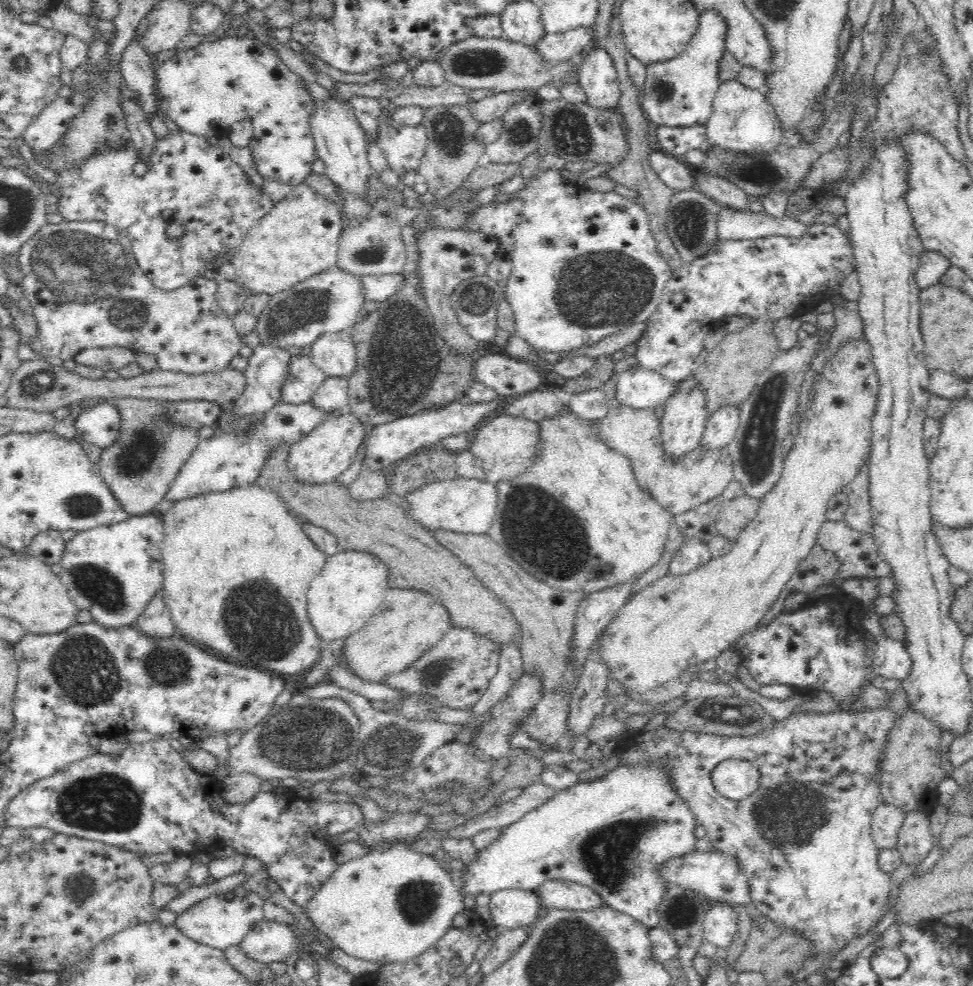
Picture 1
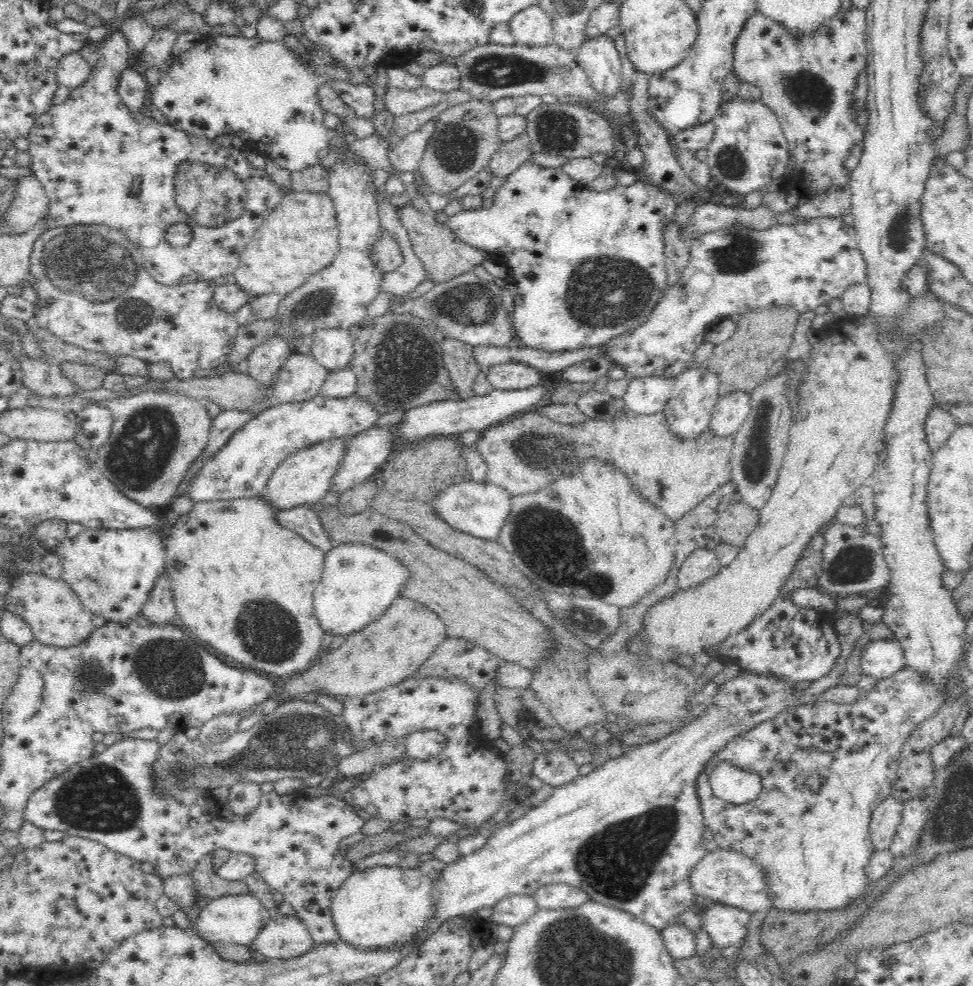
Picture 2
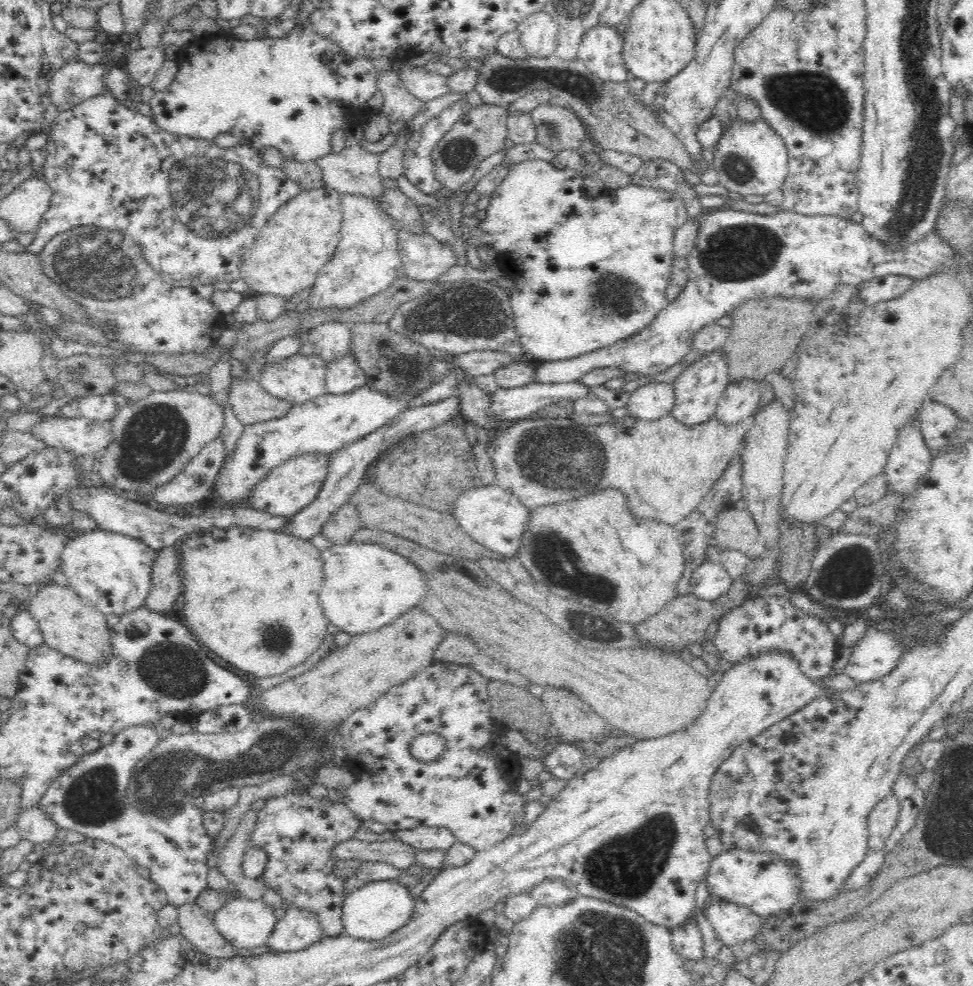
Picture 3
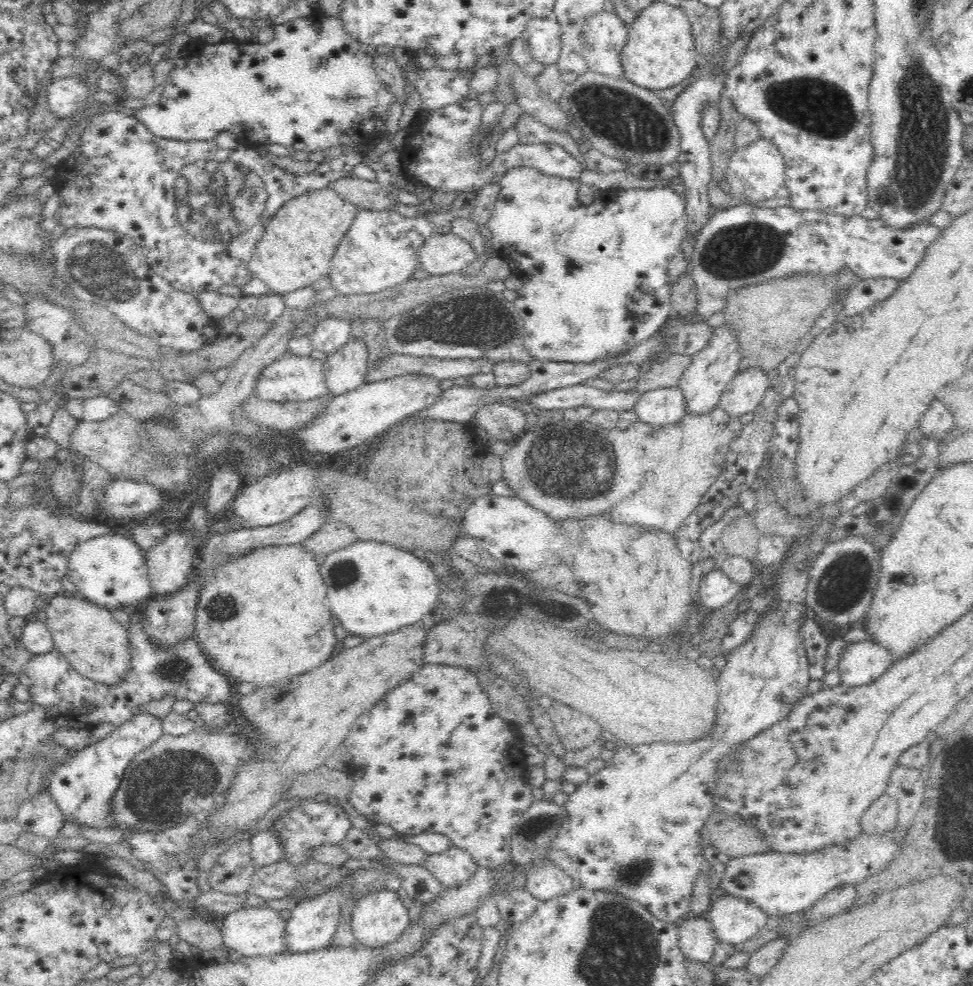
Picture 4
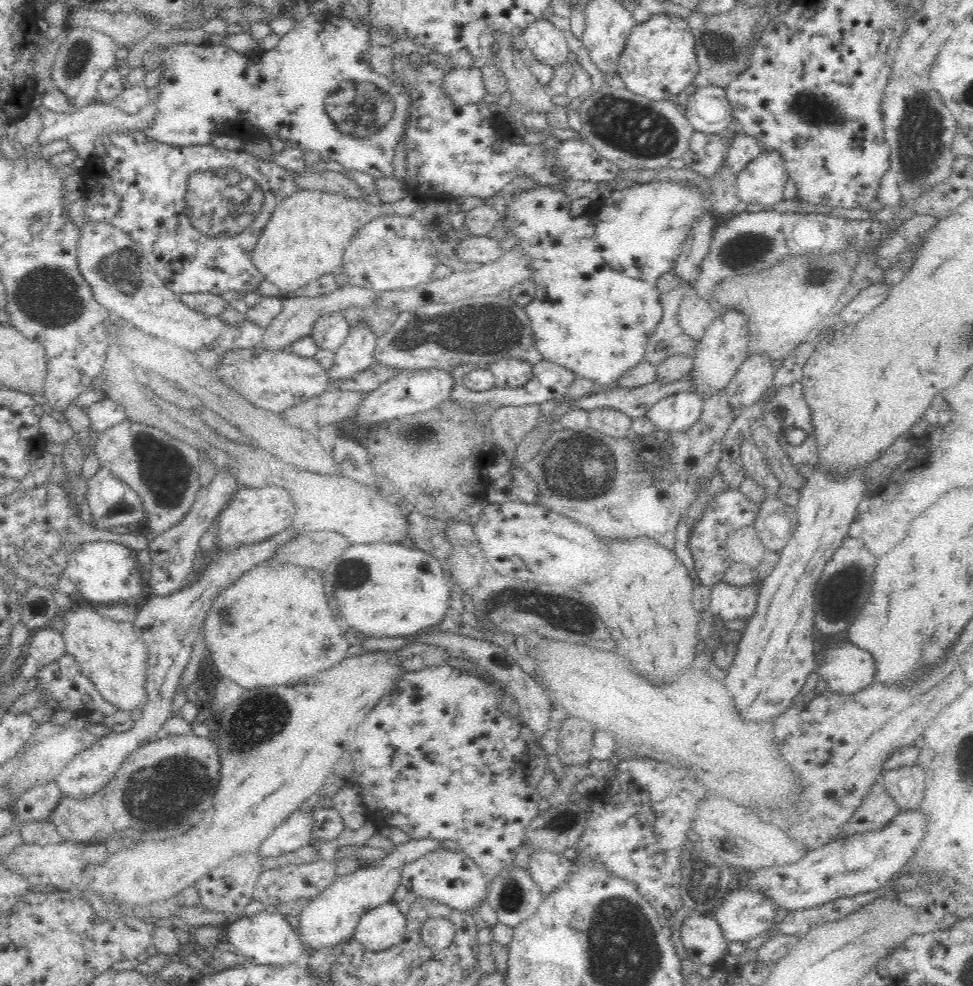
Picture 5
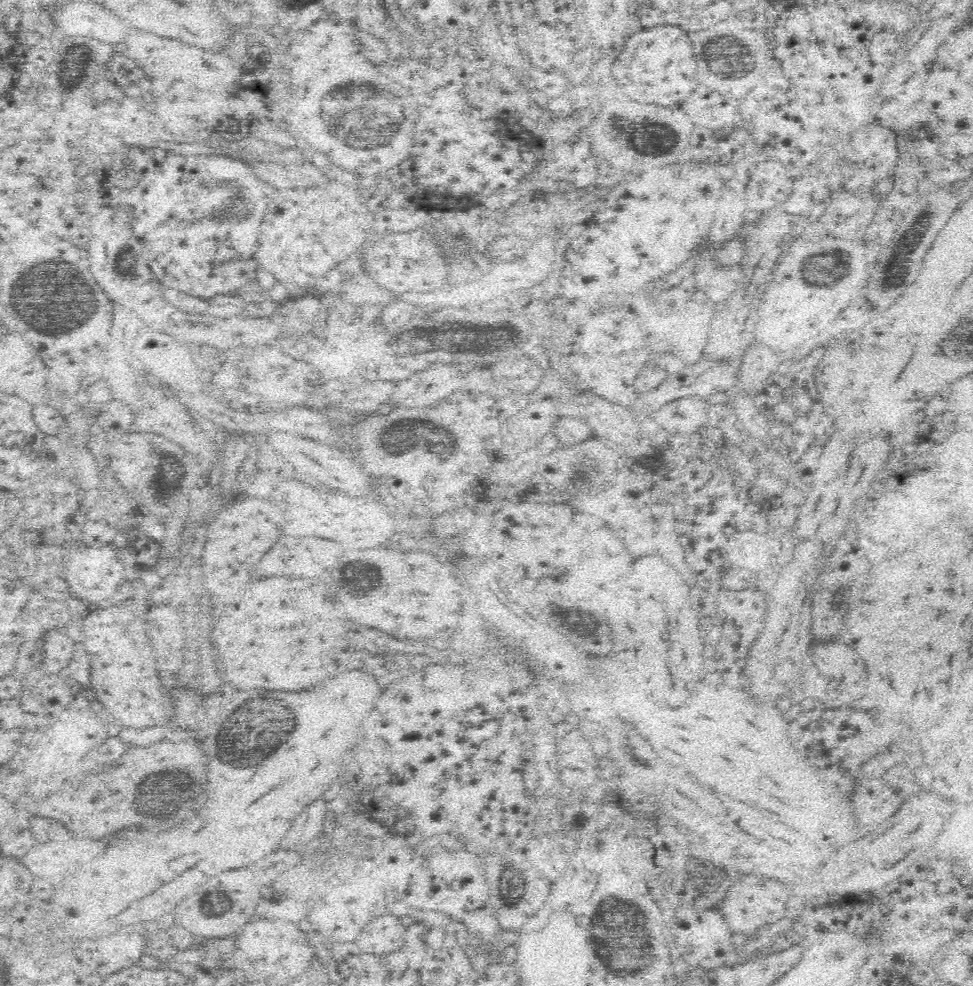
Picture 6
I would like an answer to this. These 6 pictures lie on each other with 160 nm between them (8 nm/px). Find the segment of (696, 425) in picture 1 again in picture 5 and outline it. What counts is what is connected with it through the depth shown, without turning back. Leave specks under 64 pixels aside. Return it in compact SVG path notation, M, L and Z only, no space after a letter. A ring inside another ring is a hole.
M734 308L718 310L720 314L700 336L694 356L693 370L690 372L694 391L706 398L717 390L726 389L730 380L736 374L739 366L749 355L748 350L748 318L742 311Z

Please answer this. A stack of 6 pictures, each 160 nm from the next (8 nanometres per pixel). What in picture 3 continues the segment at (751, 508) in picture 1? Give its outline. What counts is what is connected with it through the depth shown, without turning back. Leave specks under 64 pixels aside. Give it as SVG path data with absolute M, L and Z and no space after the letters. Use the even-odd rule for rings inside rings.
M730 507L718 515L714 532L715 544L724 550L736 550L745 555L753 554L758 548L757 524L746 509Z

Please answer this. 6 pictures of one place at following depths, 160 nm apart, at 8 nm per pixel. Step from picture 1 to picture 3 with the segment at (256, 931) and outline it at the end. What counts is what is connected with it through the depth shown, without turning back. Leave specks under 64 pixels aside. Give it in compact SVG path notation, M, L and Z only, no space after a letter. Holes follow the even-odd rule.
M294 906L286 907L285 916L278 919L268 938L269 950L298 952L324 938L318 915Z

